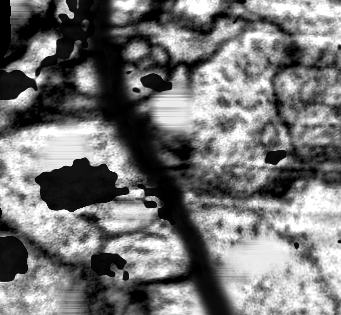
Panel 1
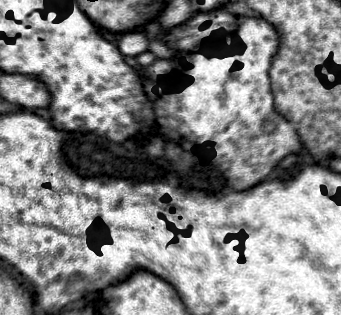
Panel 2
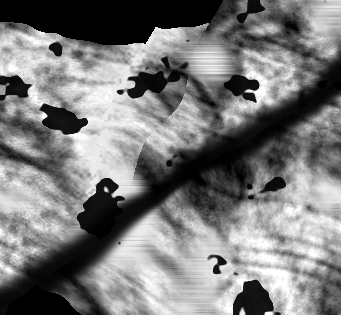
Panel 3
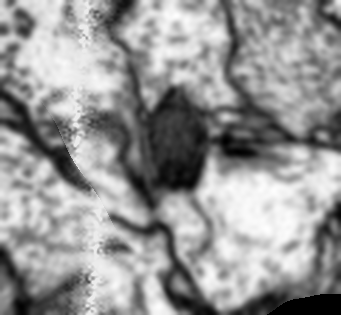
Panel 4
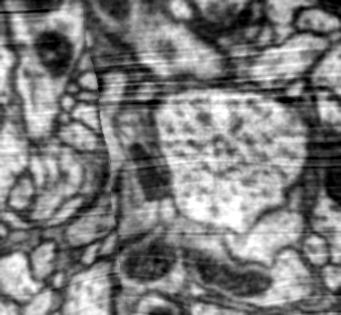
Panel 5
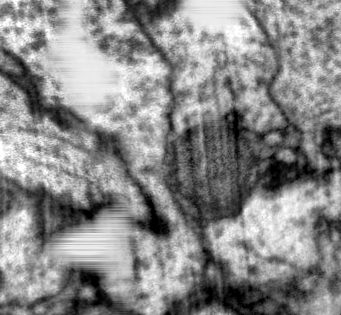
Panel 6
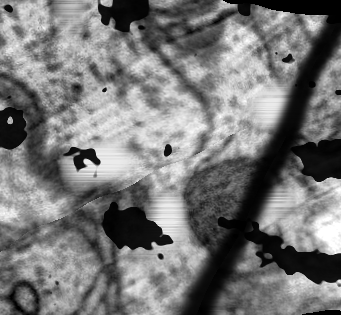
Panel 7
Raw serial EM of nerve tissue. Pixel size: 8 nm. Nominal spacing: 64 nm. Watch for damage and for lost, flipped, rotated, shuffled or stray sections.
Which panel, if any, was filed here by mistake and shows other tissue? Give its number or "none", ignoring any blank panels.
5

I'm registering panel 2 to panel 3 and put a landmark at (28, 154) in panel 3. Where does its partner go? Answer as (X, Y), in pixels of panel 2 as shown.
(23, 103)

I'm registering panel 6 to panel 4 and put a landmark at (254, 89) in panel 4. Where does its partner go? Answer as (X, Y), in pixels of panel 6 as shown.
(295, 104)

